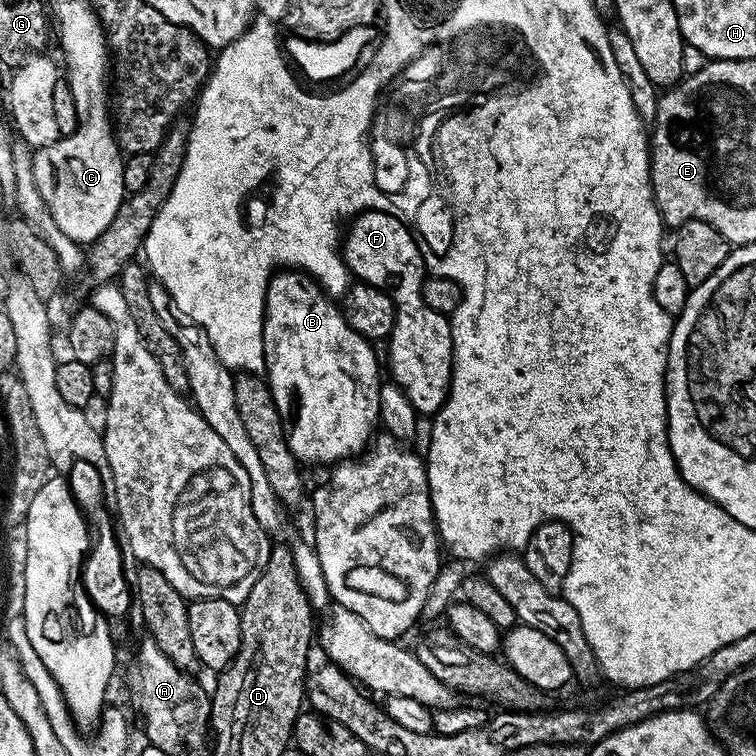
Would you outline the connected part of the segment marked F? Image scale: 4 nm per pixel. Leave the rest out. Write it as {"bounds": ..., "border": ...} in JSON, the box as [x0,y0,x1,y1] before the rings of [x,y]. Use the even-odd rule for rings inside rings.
{"bounds":[342,210,452,414],"border":[[[369,210],[361,212],[347,225],[346,235],[342,240],[342,255],[348,263],[348,271],[357,281],[373,284],[391,296],[396,307],[396,321],[392,334],[387,341],[388,360],[392,363],[391,379],[410,398],[417,413],[435,414],[448,401],[448,391],[452,386],[452,322],[440,312],[430,310],[422,298],[422,289],[426,279],[424,272],[424,256],[417,237],[412,236],[413,229],[399,216],[391,216],[389,212]]]}

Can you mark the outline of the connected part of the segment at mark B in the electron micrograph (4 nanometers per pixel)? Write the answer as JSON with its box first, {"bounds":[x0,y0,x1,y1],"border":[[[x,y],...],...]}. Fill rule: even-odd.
{"bounds":[264,270,380,465],"border":[[[280,270],[268,281],[268,294],[264,303],[264,342],[270,359],[266,364],[266,379],[272,390],[272,397],[278,406],[278,414],[284,419],[284,431],[288,434],[288,445],[297,461],[308,464],[335,465],[349,458],[356,458],[369,447],[370,441],[377,435],[380,424],[380,364],[376,361],[376,352],[371,343],[359,336],[346,322],[343,311],[334,305],[333,297],[329,296],[315,280],[306,272],[299,270]]]}

